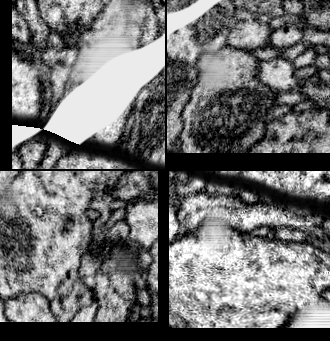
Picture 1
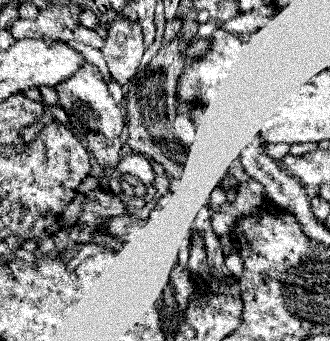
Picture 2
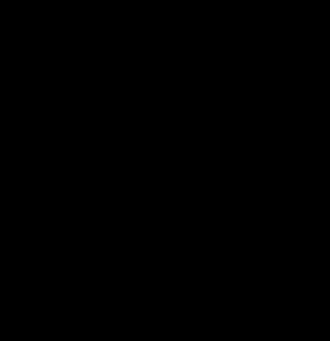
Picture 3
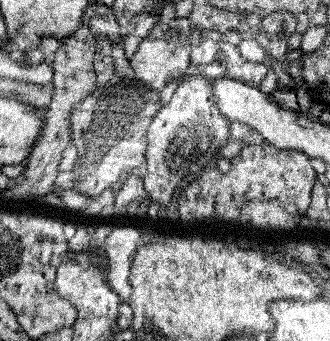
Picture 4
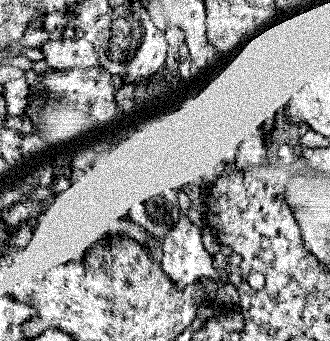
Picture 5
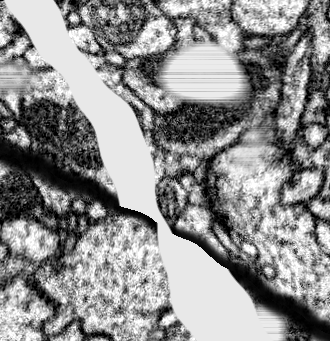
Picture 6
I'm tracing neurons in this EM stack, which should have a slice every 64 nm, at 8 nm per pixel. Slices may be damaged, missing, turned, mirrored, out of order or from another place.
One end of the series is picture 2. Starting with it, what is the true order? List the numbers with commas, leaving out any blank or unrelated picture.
2, 4, 1, 5, 6

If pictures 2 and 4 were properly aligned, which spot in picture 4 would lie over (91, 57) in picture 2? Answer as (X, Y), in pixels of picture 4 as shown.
(192, 75)

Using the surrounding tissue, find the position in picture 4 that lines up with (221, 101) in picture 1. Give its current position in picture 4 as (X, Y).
(188, 126)

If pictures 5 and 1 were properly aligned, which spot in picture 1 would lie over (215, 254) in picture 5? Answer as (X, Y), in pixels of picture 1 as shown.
(115, 202)

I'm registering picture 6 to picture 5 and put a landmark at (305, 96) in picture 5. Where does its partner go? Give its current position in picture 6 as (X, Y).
(329, 73)

